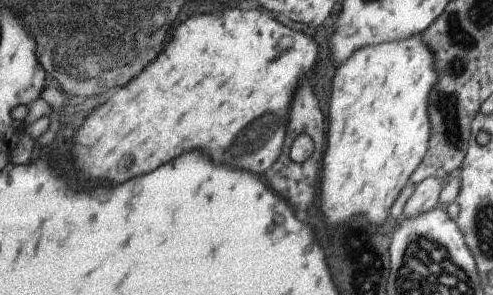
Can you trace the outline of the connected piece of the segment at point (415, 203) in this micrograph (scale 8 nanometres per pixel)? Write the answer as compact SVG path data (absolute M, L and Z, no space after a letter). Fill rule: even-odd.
M429 177L429 179L424 179L418 183L404 206L402 216L417 217L420 213L435 209L439 204L444 183L445 181L437 179L437 177Z

